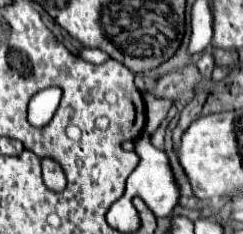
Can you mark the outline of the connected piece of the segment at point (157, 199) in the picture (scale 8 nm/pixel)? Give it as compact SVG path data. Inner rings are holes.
M142 133L136 139L136 153L140 155L140 163L130 173L130 177L126 181L124 195L136 195L136 197L140 197L148 205L156 218L169 216L174 207L180 203L180 187L178 187L178 183L174 179L168 155L164 151L156 149L150 143L150 135L148 133Z

